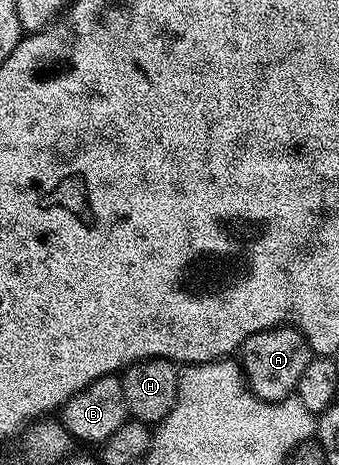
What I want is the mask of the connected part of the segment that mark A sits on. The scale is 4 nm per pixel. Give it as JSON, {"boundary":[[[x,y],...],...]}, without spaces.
{"boundary":[[[278,325],[275,329],[259,331],[243,342],[239,350],[239,364],[253,396],[261,401],[282,401],[296,394],[299,378],[303,376],[303,371],[307,371],[307,363],[311,363],[314,356],[309,348],[309,340],[300,331],[287,325]]]}

